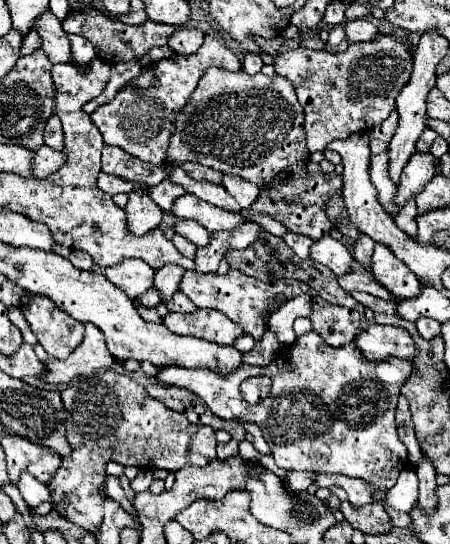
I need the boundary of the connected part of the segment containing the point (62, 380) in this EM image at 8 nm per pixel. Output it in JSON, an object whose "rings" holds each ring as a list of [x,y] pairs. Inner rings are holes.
{"rings":[[[86,322],[84,340],[68,358],[48,358],[48,362],[44,362],[48,370],[48,378],[44,380],[50,384],[68,384],[76,376],[110,370],[114,362],[116,358],[110,354],[110,350],[106,350],[106,338],[102,338],[102,330]]]}

